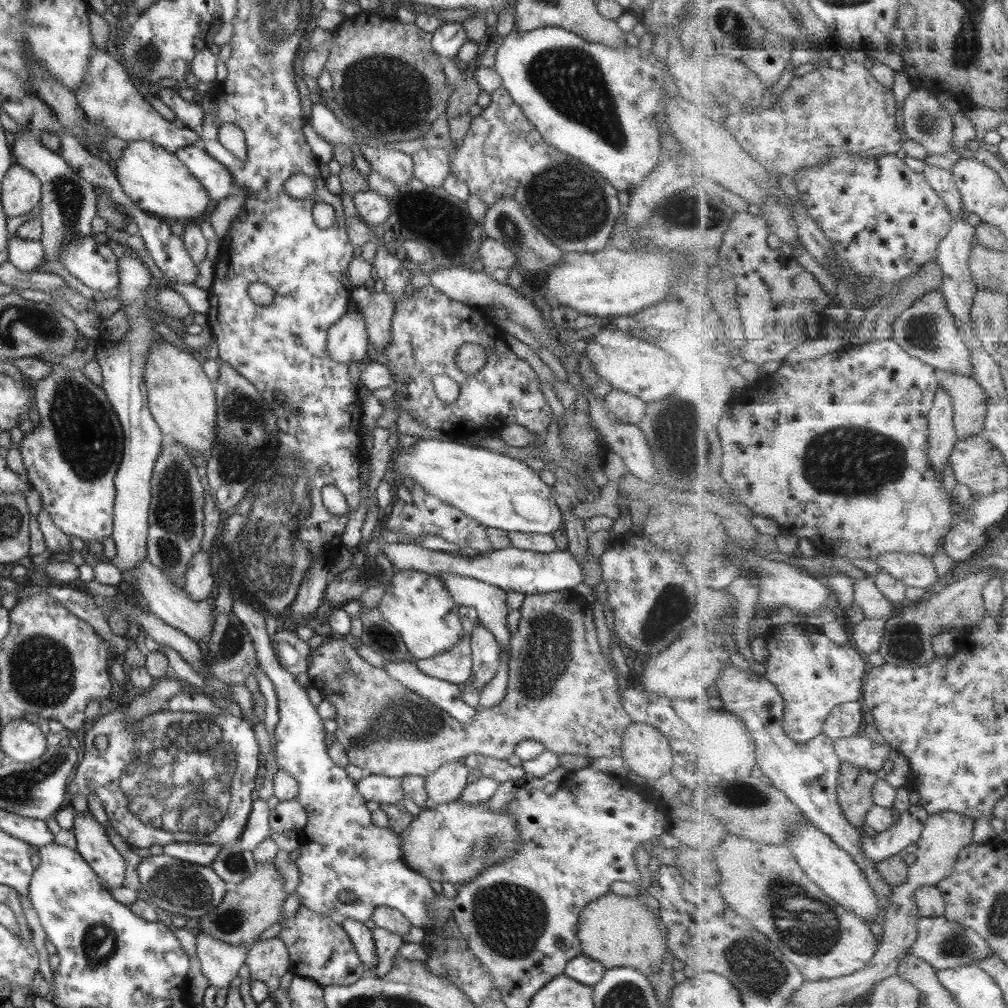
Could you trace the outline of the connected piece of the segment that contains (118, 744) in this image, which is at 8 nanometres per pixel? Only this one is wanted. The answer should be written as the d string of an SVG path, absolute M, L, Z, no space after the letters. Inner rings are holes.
M121 687L123 693L121 694L121 701L115 705L115 707L109 711L104 711L101 717L86 731L83 739L82 752L83 757L75 768L73 779L66 786L66 796L69 798L69 802L73 800L74 796L81 794L81 796L87 796L87 794L95 794L103 806L103 810L107 816L108 824L110 827L128 844L131 848L137 851L147 850L150 846L155 844L159 846L165 846L170 842L188 842L188 843L205 843L225 845L229 841L237 841L239 834L245 826L247 815L251 810L251 790L255 788L253 782L255 782L255 774L257 774L257 768L259 768L259 749L257 743L255 743L255 737L253 737L253 724L259 723L254 711L254 701L251 703L253 721L245 721L241 712L239 717L236 718L230 714L229 710L219 710L219 715L199 715L196 713L187 712L169 712L165 709L159 710L159 712L153 712L149 716L143 716L141 720L134 722L132 727L126 728L125 714L122 713L122 708L129 703L132 692L130 689ZM103 734L107 738L107 747L103 751L97 751L93 747L93 738Z

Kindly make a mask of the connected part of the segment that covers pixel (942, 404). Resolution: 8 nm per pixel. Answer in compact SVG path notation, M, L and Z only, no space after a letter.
M939 388L930 410L931 463L935 464L939 475L945 472L945 464L950 461L958 440L954 424L953 397L944 388Z

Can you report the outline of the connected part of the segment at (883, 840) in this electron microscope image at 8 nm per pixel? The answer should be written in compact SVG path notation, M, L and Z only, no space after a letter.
M919 803L902 809L899 819L889 830L875 836L861 833L860 841L864 854L877 863L902 854L904 848L917 844L929 817L928 810Z

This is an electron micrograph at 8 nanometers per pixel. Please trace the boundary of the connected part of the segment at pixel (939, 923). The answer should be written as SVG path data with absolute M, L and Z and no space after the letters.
M947 917L923 918L918 922L918 940L911 946L909 955L915 955L941 970L958 969L961 966L975 966L984 958L995 954L987 940L975 930L966 928L963 924L953 922Z

